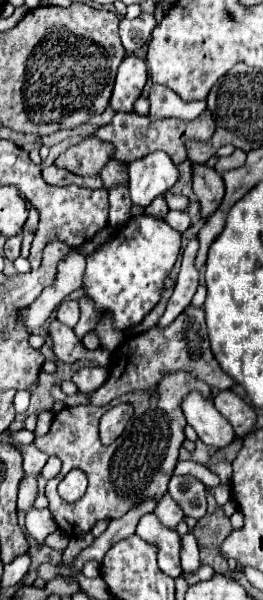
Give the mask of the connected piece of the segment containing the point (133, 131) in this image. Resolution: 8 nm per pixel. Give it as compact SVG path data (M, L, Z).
M120 112L114 116L114 120L102 128L96 130L96 138L112 142L116 146L114 158L116 160L126 160L126 164L130 164L132 160L144 158L146 154L154 152L154 150L164 150L172 156L172 160L176 160L176 164L188 160L186 154L186 142L188 140L200 140L206 142L210 140L214 134L214 120L210 116L210 112L202 112L196 120L180 120L180 118L160 118L160 120L152 120L148 114L136 114L136 112Z

